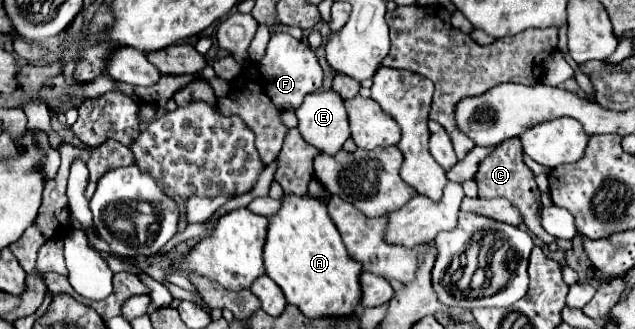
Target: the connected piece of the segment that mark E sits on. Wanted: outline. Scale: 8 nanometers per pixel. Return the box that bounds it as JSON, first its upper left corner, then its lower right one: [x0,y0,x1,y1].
[296,91,350,155]

